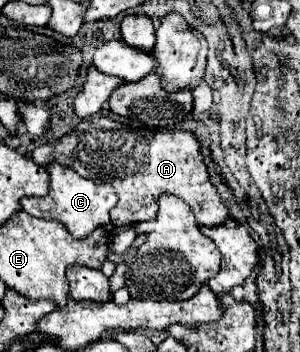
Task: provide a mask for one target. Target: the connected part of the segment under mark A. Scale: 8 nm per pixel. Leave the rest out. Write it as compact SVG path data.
M85 118L73 132L61 138L59 144L45 144L33 150L31 160L39 166L47 166L51 162L57 162L61 166L67 166L81 174L83 178L91 178L95 182L111 184L119 196L117 206L111 210L111 224L125 224L125 222L145 222L157 218L157 198L161 194L173 194L187 202L199 224L203 226L215 226L229 220L229 204L221 200L219 190L211 184L209 170L201 156L201 144L193 132L147 132L147 130L131 130L129 126L123 126L121 122L115 122L111 118Z

